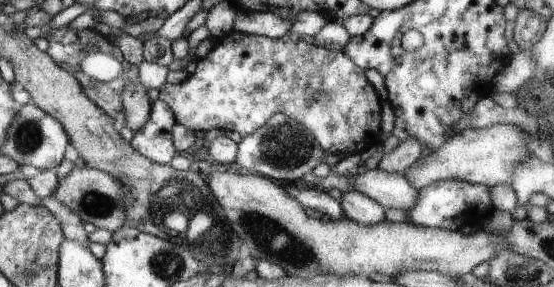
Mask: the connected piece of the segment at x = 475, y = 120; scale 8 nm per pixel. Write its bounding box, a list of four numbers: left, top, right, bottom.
[453,97,538,133]

